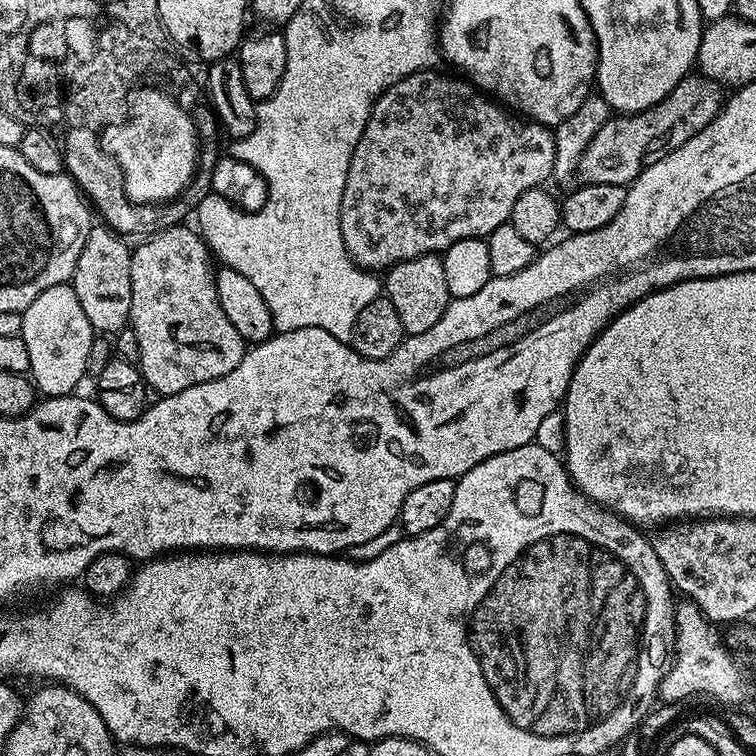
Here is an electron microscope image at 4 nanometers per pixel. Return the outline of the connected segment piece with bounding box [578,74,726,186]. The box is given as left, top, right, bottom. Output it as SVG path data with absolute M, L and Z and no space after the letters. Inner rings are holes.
M689 74L682 82L678 82L674 91L666 94L666 98L662 98L662 102L650 106L645 112L613 115L604 123L602 130L598 130L598 134L594 134L590 146L586 146L580 159L579 179L582 178L581 181L584 184L609 184L610 186L631 184L638 178L638 174L645 164L653 164L658 162L658 158L666 158L666 154L678 150L682 146L682 142L690 142L690 138L694 138L694 134L706 130L706 126L710 126L712 119L724 107L725 99L725 85L719 84L716 80L711 80L703 74Z

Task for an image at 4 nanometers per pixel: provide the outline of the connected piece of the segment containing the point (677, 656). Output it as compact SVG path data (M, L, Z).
M680 602L676 604L676 642L674 655L665 671L664 678L660 682L659 699L663 700L684 700L687 696L713 696L721 700L726 706L740 706L748 696L748 680L740 669L740 664L728 653L724 640L720 637L721 629L713 624L704 611L691 602Z

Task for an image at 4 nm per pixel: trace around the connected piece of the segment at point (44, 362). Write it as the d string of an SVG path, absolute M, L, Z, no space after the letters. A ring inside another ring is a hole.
M71 283L50 286L50 290L42 290L34 302L23 312L22 330L20 337L26 342L26 351L30 354L30 376L34 387L41 397L70 396L88 376L88 359L94 333L90 326L90 318L82 311L78 303L78 294L74 294Z

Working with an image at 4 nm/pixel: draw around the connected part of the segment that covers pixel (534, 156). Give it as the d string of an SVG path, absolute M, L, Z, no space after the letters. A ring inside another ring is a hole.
M440 70L415 72L394 82L394 86L387 88L374 102L362 138L358 146L354 146L354 154L350 158L350 170L346 174L346 190L342 194L340 207L342 242L346 242L348 257L359 268L387 270L398 262L406 262L410 258L442 254L459 240L487 238L498 226L511 221L514 202L518 202L518 198L522 198L526 190L547 185L549 183L547 180L553 179L554 154L556 153L556 138L553 129L535 122L525 122L519 115L501 107L493 97L481 92L475 84L464 78L459 79L443 76Z

